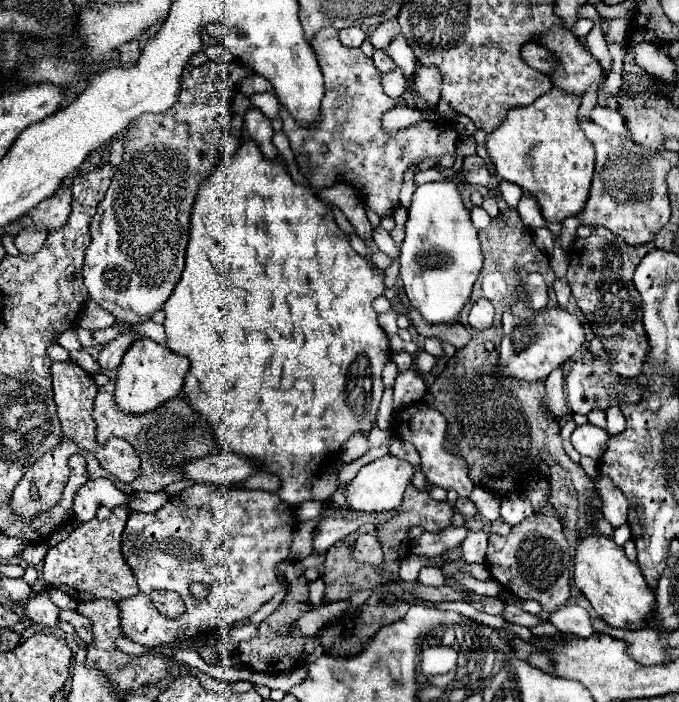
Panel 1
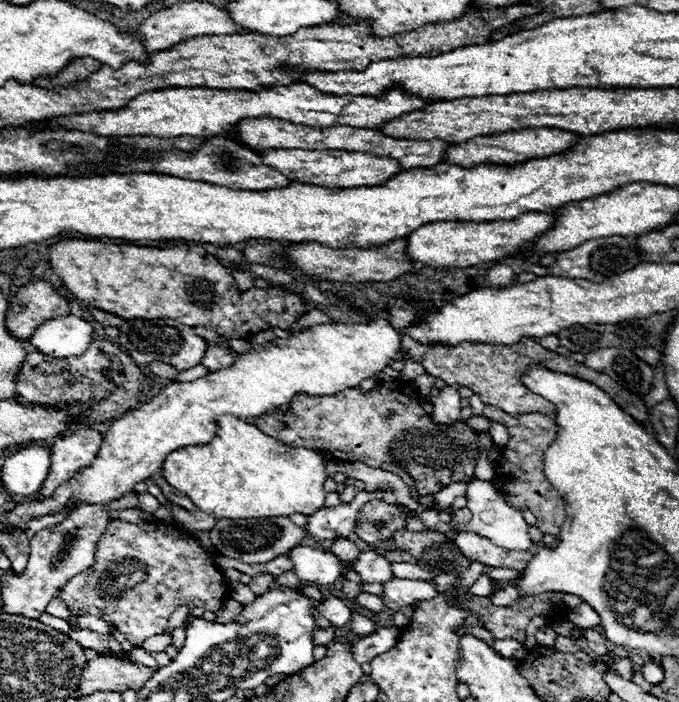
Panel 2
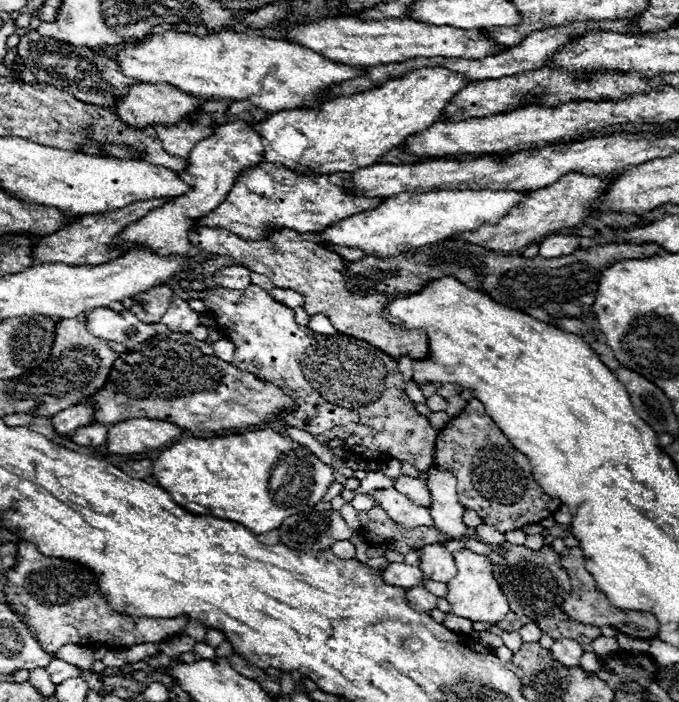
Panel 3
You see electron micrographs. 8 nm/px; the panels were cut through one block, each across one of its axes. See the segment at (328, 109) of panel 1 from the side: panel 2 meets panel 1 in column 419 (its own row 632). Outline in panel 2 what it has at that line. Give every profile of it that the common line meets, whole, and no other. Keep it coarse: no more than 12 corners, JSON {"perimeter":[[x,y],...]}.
{"perimeter":[[110,520],[56,596],[132,646],[226,582],[188,532]]}

